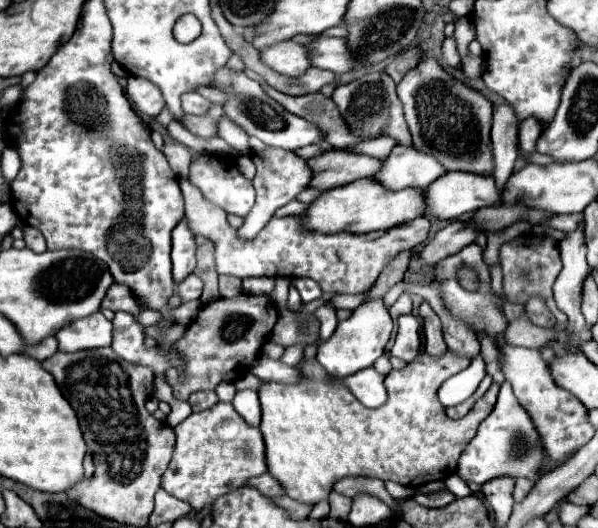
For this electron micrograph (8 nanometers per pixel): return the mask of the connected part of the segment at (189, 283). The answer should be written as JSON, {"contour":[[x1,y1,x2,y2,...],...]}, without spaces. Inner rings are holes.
{"contour":[[189,274,189,276,187,276,183,282,179,282,177,288,175,288,175,292,181,296,183,302,199,300,201,290,203,290,203,282,201,282,201,278,195,276,195,274]]}

